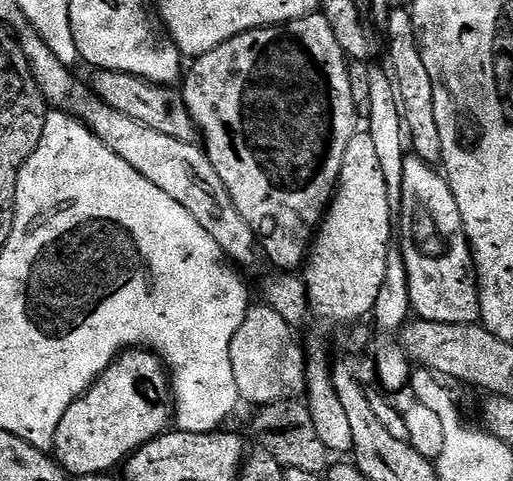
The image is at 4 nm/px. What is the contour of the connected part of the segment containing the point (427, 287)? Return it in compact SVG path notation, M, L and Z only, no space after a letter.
M415 156L405 157L404 171L402 172L402 200L398 211L398 249L406 264L406 276L410 288L411 313L422 322L437 322L438 324L470 324L480 322L480 287L476 285L476 276L472 265L472 250L468 246L468 237L464 231L462 218L458 212L458 202L454 200L454 192L450 188L447 177L439 169Z

